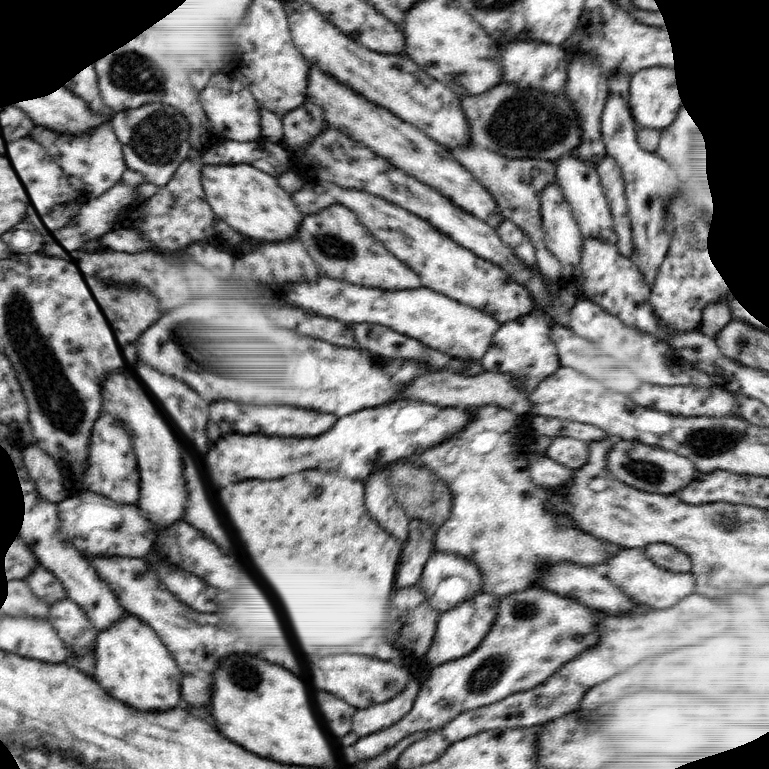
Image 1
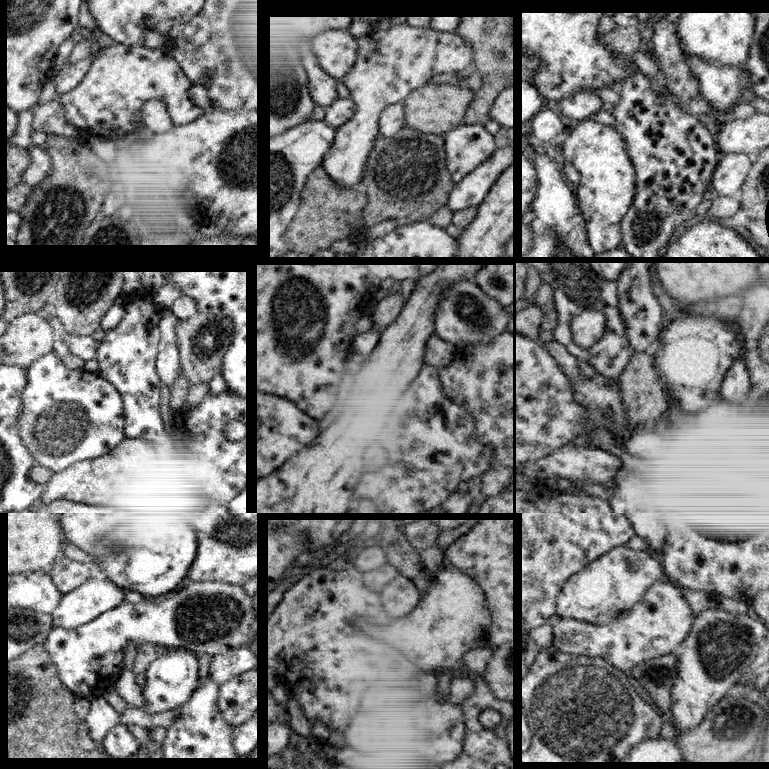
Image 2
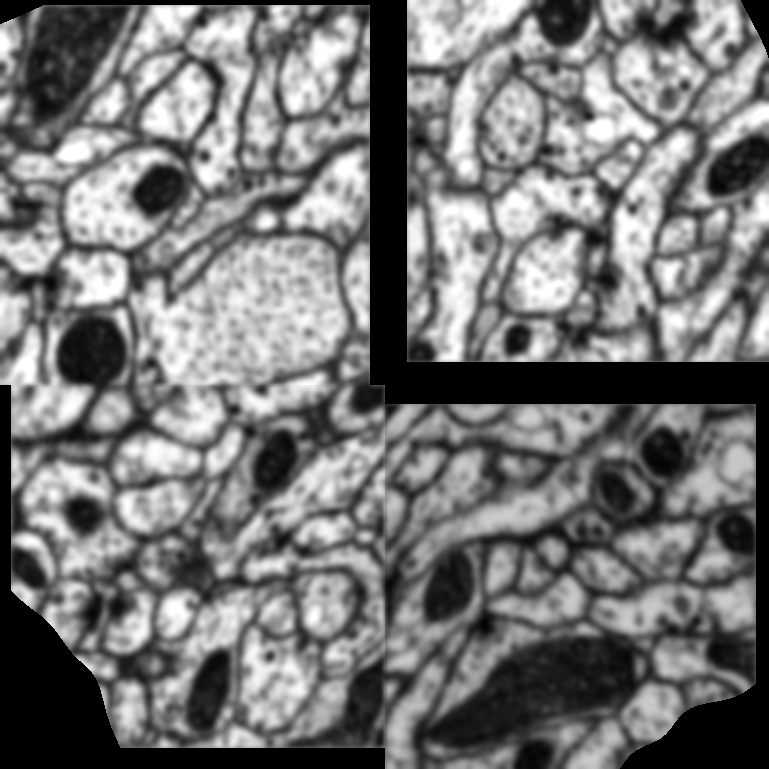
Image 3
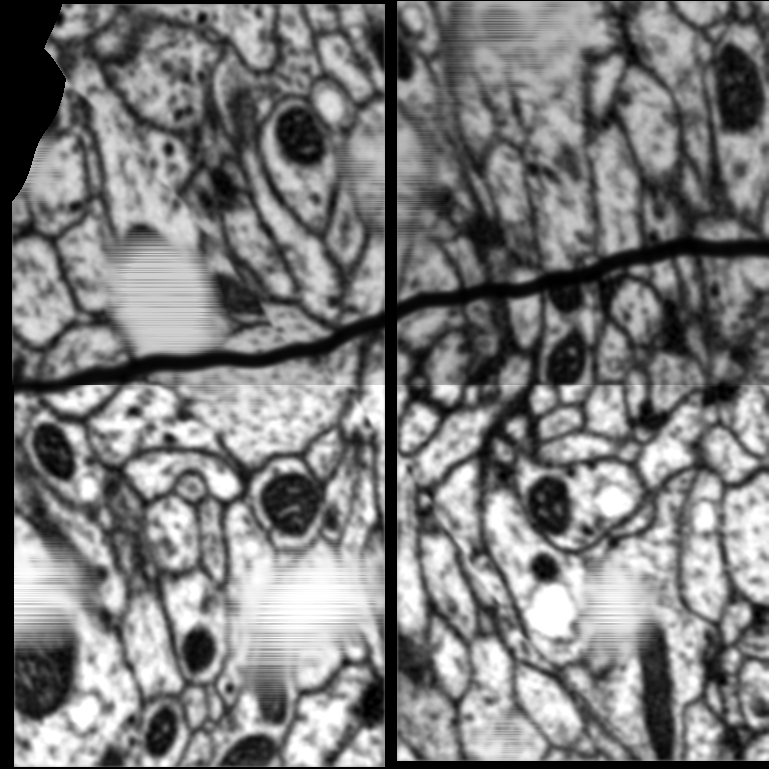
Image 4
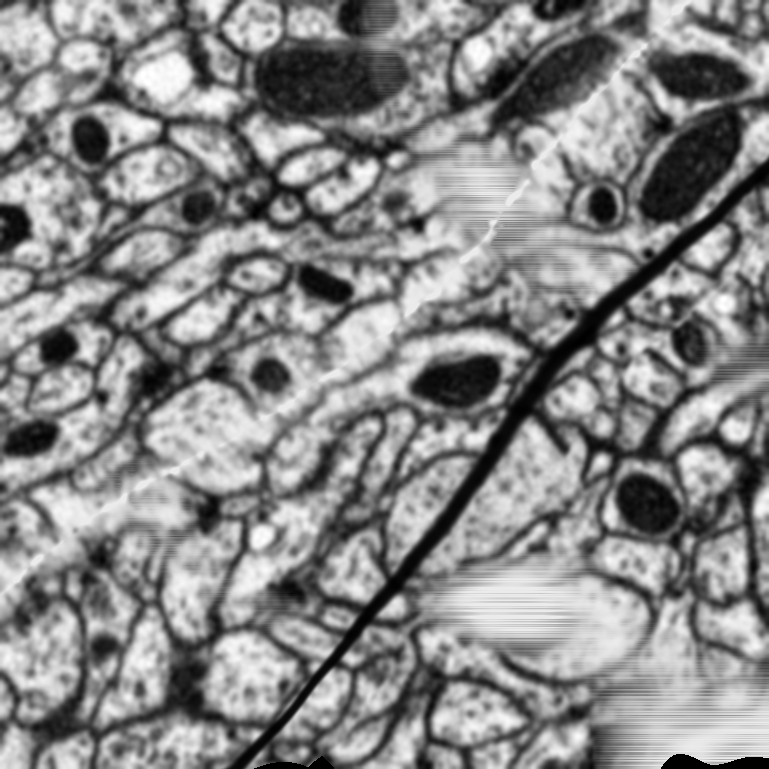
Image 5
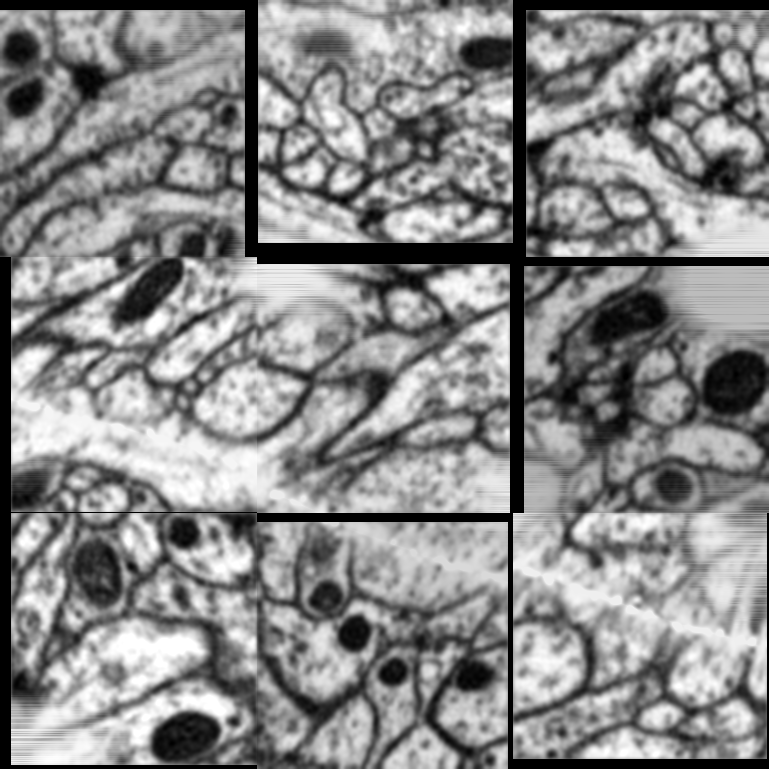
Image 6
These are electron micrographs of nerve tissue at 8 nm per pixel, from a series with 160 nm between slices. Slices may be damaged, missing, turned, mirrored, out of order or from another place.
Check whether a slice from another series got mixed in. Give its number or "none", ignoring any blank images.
2

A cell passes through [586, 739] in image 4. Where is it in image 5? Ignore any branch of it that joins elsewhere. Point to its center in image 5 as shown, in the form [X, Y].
[599, 205]

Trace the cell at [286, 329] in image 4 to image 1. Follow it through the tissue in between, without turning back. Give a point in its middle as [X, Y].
[297, 555]

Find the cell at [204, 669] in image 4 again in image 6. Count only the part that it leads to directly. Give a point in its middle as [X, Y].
[672, 487]

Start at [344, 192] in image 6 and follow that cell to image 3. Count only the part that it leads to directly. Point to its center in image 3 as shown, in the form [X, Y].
[503, 558]

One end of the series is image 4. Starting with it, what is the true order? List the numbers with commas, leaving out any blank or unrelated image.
4, 6, 3, 5, 1

